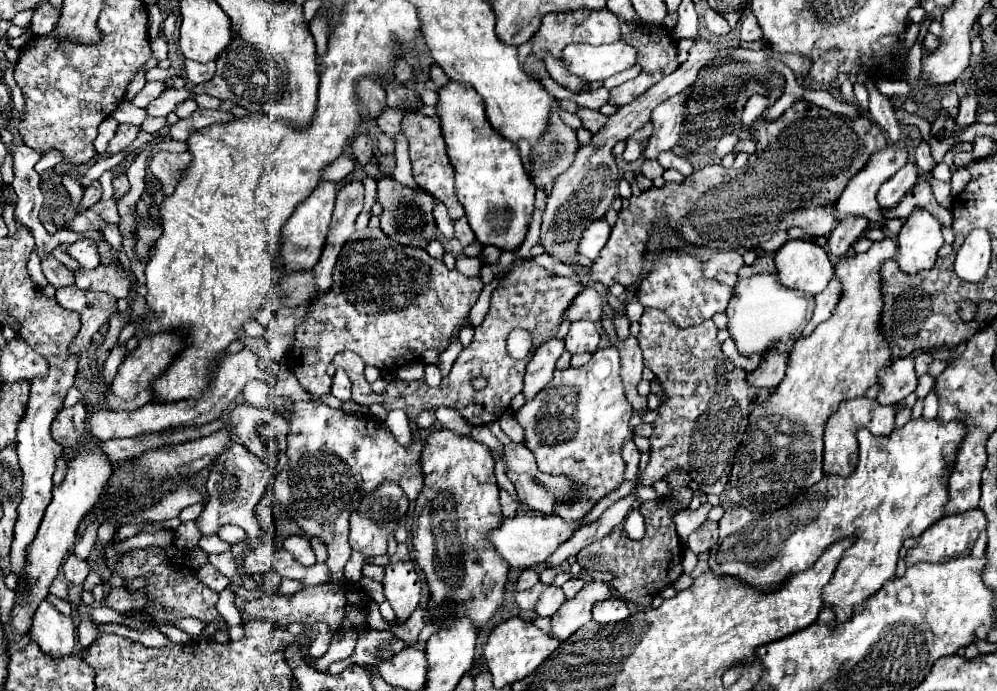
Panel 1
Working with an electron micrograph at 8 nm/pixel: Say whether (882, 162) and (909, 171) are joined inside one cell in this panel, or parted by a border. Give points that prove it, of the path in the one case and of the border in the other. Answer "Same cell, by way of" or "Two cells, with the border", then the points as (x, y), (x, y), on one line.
Two cells, with the border (882, 208), (880, 208), (876, 198), (880, 186), (907, 164)

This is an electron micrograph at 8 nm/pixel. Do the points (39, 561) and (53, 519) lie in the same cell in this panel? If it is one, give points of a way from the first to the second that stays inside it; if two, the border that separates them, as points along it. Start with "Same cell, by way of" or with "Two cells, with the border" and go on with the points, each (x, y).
Same cell, by way of (51, 555)

